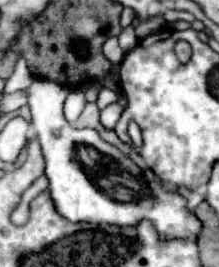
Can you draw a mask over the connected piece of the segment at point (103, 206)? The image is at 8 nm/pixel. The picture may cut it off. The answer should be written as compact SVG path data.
M35 79L29 87L29 105L31 105L31 115L33 115L31 127L41 143L41 151L45 157L45 177L49 179L47 191L53 197L53 205L55 205L57 213L73 223L87 221L87 223L109 223L109 225L119 225L119 227L137 225L141 219L149 219L155 225L155 229L159 231L159 235L163 235L163 237L169 237L169 239L187 237L189 231L193 235L197 235L201 231L201 221L185 209L185 199L181 195L171 193L165 187L157 185L155 175L151 171L143 171L141 175L131 175L131 171L127 171L129 167L125 167L125 165L135 165L135 163L125 153L121 153L117 147L101 141L97 131L75 129L65 121L61 103L68 95L69 89L53 83L53 81L45 81L45 79Z

